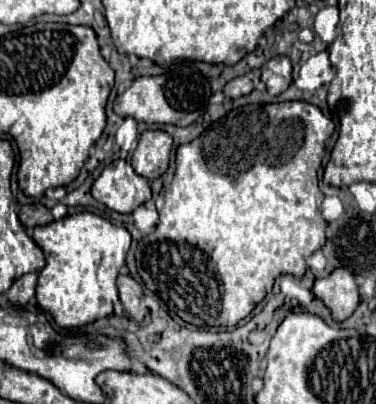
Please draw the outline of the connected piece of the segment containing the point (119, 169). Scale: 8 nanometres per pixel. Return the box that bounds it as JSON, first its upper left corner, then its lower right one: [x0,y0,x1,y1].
[91,160,152,213]

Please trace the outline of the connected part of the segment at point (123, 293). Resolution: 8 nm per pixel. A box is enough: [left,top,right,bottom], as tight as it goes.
[117,275,147,321]

